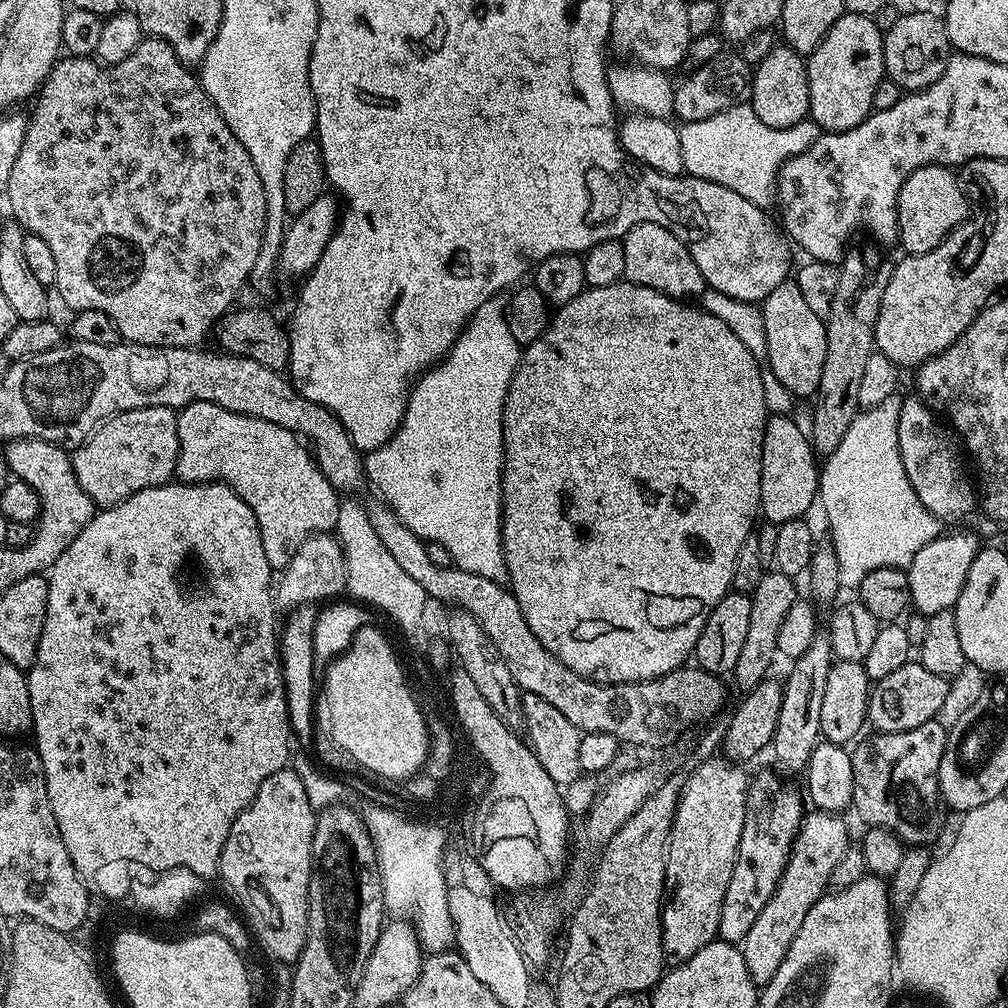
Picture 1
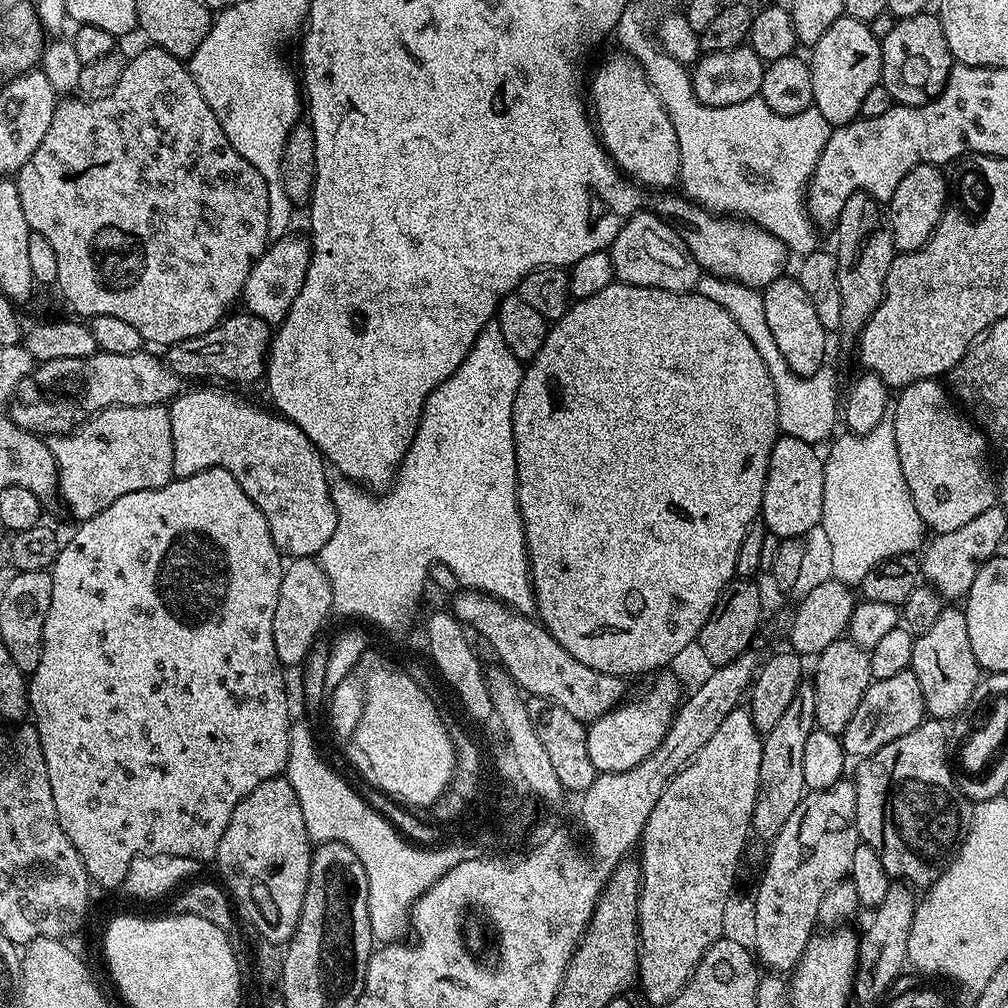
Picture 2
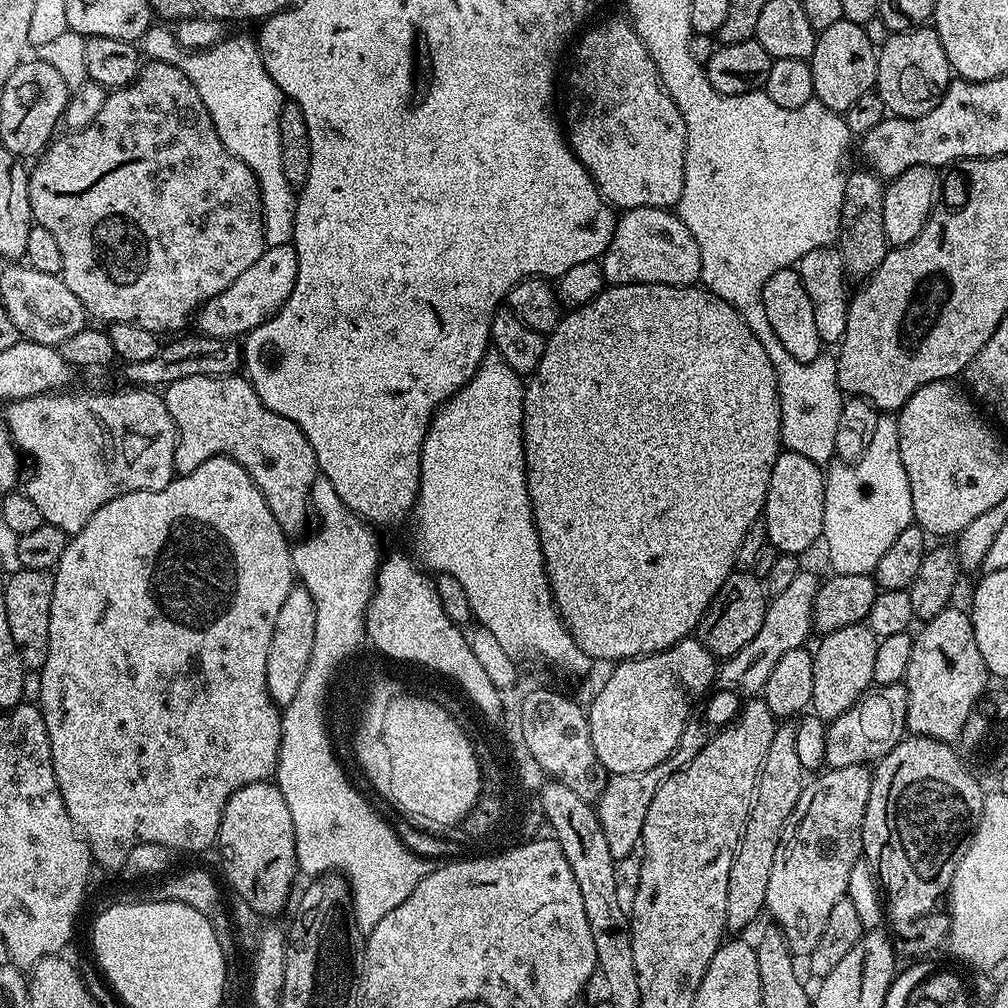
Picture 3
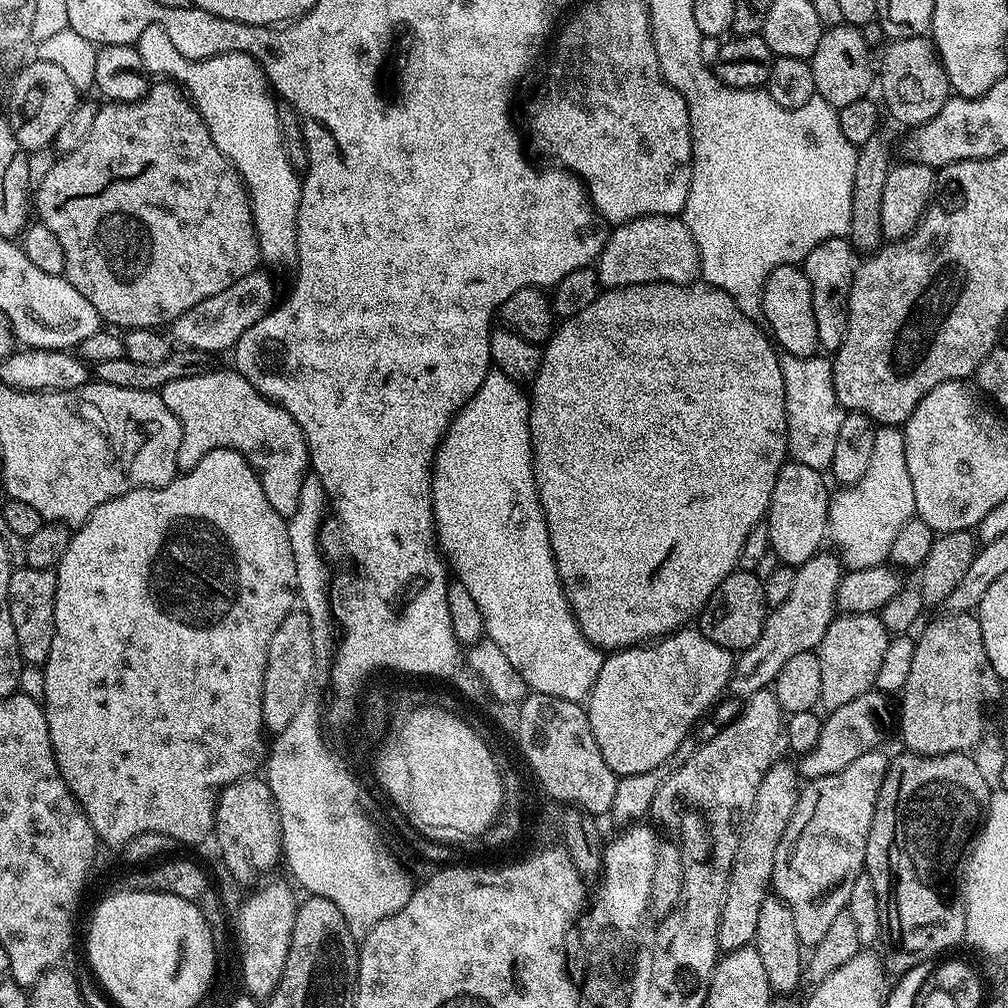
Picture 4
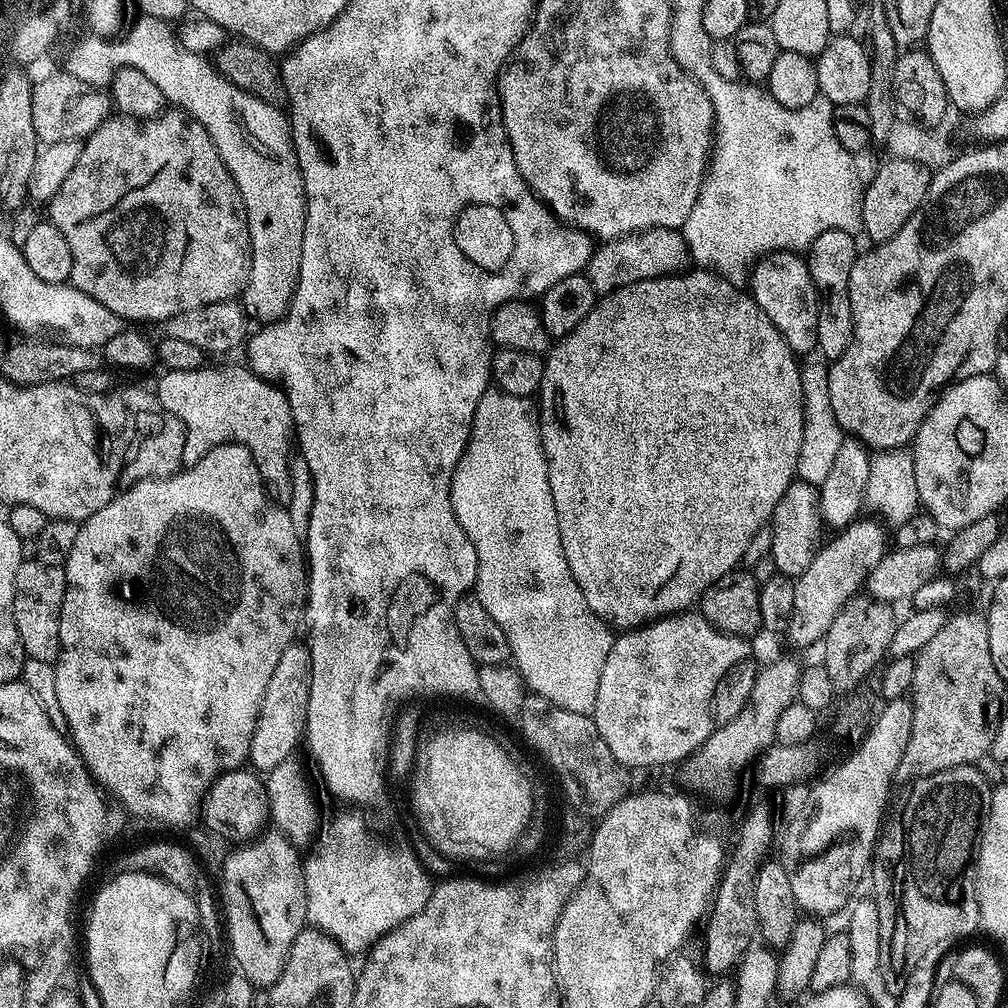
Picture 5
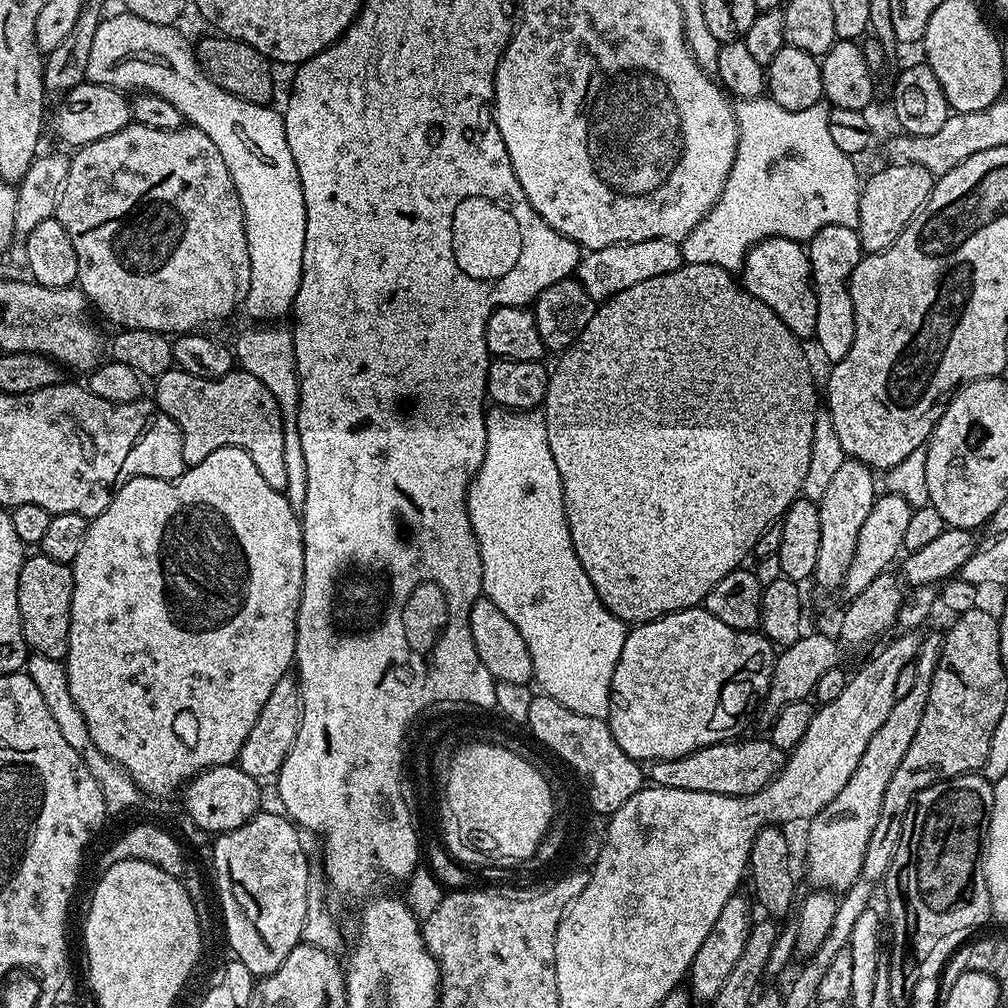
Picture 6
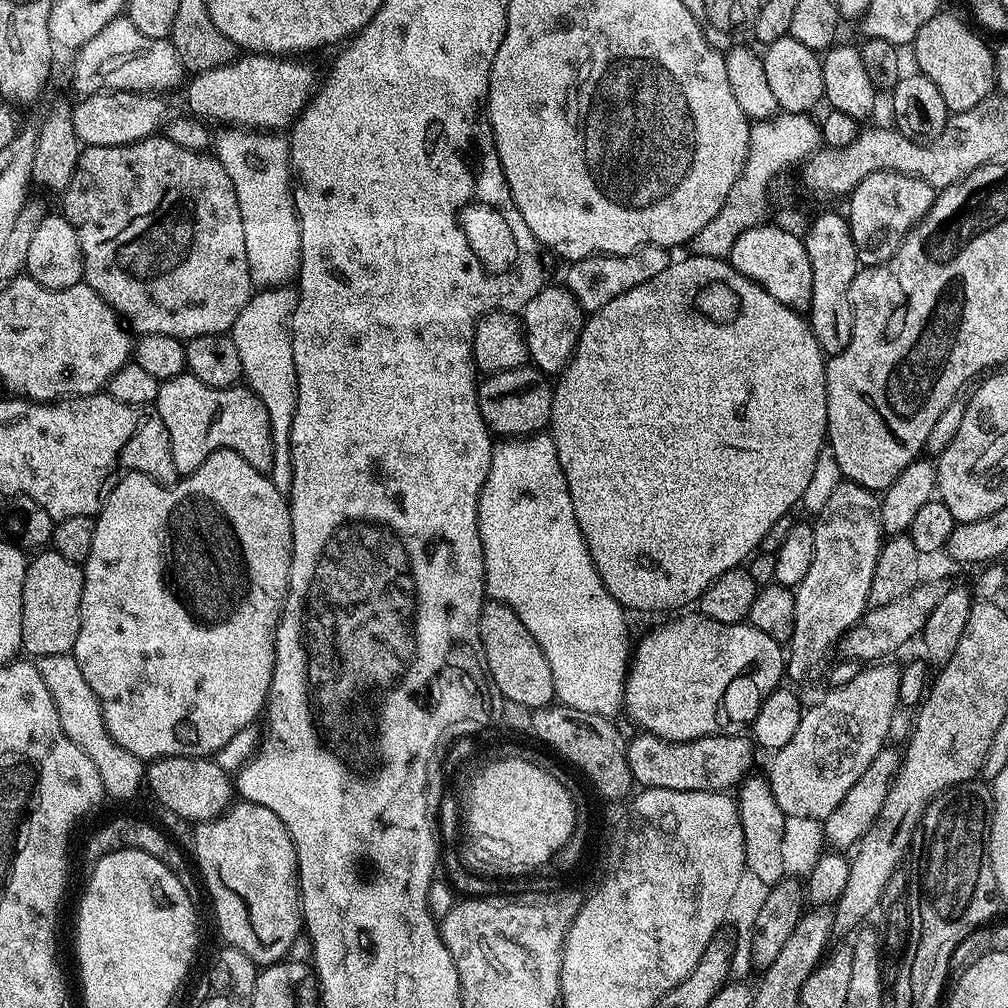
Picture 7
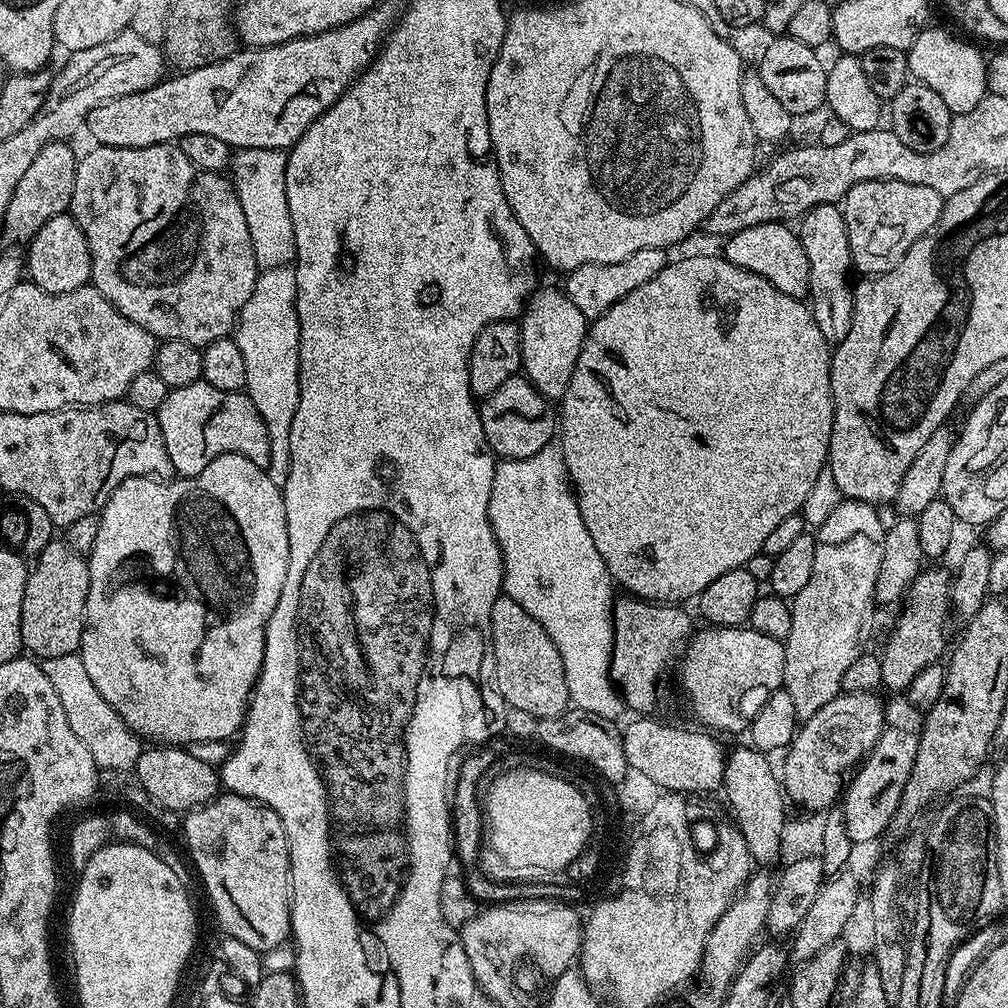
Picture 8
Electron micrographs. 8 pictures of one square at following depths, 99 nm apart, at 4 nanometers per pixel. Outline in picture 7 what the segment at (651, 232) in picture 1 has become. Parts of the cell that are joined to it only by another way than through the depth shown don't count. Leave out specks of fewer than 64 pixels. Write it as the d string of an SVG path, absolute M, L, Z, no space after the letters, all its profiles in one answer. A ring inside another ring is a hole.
M647 244L621 256L587 256L581 260L573 260L567 265L568 273L565 274L563 283L568 292L574 294L585 313L591 314L606 306L606 302L618 298L618 294L626 294L626 290L634 290L634 286L650 282L650 278L662 274L662 270L666 270L669 263L669 249Z

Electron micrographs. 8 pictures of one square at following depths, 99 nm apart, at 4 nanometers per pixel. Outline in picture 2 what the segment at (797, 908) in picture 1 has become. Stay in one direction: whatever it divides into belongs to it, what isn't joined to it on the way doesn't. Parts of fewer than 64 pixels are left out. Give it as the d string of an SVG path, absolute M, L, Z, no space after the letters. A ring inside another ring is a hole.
M842 778L834 786L817 792L805 791L798 806L794 806L794 814L786 818L786 826L782 826L775 840L771 841L772 853L756 888L756 909L752 912L752 928L756 931L754 956L763 967L764 964L768 967L765 969L776 974L788 974L795 969L817 931L818 910L826 890L830 890L834 882L848 876L850 862L854 862L854 850L860 843L862 841L856 829L856 786L851 779Z

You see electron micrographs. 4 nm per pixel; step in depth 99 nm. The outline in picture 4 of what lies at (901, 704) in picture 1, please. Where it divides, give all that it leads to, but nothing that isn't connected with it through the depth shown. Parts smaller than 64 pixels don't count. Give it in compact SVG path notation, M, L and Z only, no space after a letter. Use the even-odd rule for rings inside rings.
M875 690L854 698L854 702L846 702L846 706L831 709L823 717L822 734L818 734L818 742L814 750L803 753L799 757L798 772L805 781L817 780L826 774L838 774L838 770L846 770L854 758L862 758L871 748L880 748L884 740L884 727L888 719L893 719L894 712L888 709L889 697Z

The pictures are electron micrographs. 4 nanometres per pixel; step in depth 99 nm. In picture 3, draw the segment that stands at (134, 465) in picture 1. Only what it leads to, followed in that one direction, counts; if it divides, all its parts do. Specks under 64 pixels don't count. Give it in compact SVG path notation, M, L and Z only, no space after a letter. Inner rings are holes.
M132 386L127 389L129 392L72 392L73 390L64 390L59 394L45 394L35 396L34 398L22 398L21 400L11 401L7 405L8 413L3 413L2 418L8 424L8 429L12 435L12 442L25 457L32 459L32 477L28 480L26 491L30 502L38 506L38 511L42 513L45 524L58 526L68 537L73 537L77 532L106 506L114 498L122 494L131 492L157 492L162 490L174 479L176 467L174 466L174 450L176 449L176 427L170 418L170 410L166 410L166 402L159 391L149 390L143 386Z

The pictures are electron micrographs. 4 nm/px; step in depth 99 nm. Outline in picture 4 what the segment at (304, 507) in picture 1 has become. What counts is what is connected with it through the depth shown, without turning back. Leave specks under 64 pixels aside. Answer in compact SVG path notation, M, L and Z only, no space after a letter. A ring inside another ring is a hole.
M204 371L166 382L159 389L162 402L176 415L182 430L177 469L181 473L190 471L215 448L241 452L262 482L270 506L282 517L292 516L298 510L298 493L310 468L304 431L283 406L264 396L241 372Z

